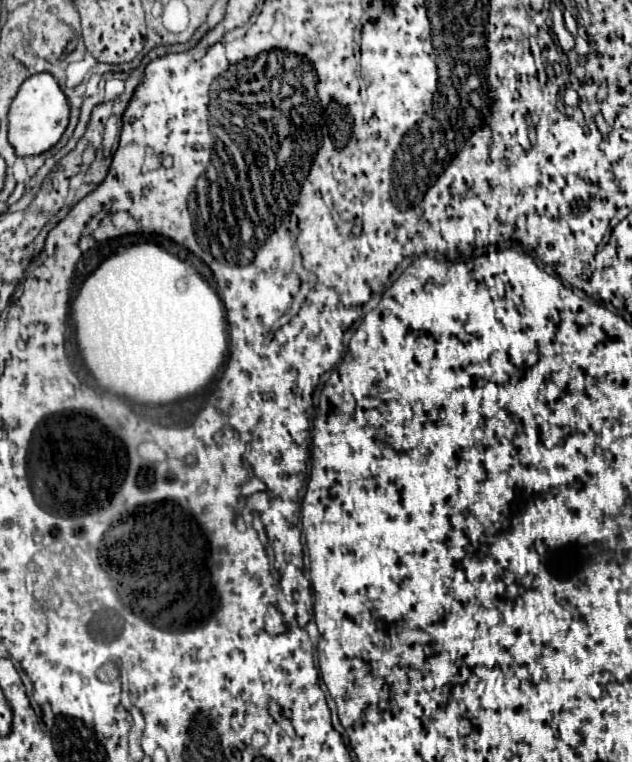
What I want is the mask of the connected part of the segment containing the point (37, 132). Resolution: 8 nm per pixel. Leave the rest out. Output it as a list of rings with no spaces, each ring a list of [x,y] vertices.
[[[36,73],[28,77],[14,97],[8,113],[8,139],[14,153],[18,157],[32,157],[54,147],[68,125],[68,113],[68,101],[50,73]]]

